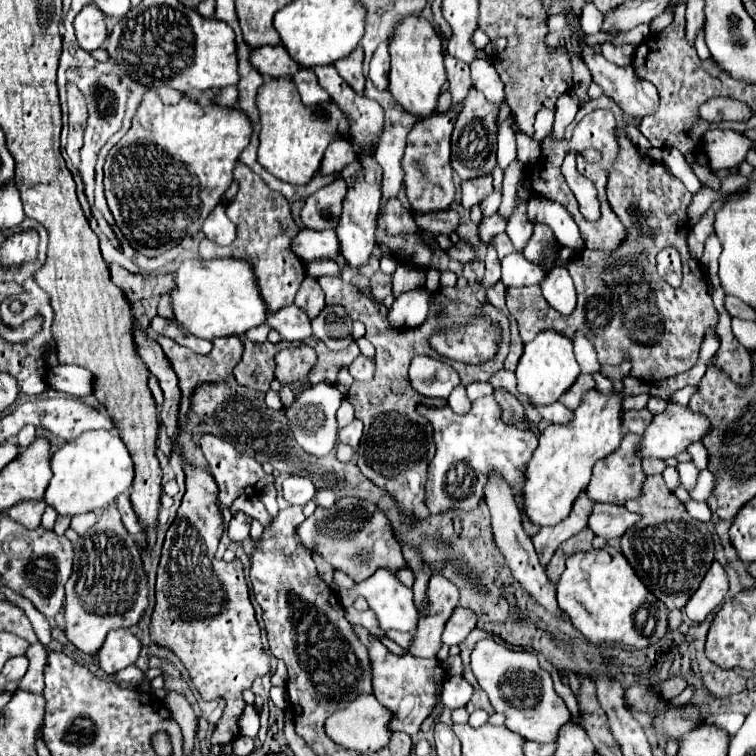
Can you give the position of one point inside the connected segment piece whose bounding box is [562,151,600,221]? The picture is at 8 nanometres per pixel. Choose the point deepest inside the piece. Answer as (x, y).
(583, 189)

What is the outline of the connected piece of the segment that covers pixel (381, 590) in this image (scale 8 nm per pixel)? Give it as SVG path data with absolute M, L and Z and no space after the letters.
M380 569L376 571L370 579L358 583L354 587L356 595L362 595L370 609L376 613L376 619L378 619L378 625L382 629L382 633L390 631L390 629L396 629L396 631L414 631L416 629L416 619L418 619L418 613L416 613L416 607L412 603L412 591L408 587L404 587L396 575L392 575L390 571L386 569Z

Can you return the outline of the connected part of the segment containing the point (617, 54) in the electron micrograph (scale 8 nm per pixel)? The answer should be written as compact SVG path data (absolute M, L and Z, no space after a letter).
M612 43L604 45L604 57L616 65L630 65L632 55L634 55L632 45L612 45Z

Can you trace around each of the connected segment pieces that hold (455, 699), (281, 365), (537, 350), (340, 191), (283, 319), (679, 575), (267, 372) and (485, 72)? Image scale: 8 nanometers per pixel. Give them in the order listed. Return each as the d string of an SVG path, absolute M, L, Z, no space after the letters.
M446 677L444 685L442 685L442 703L444 707L456 709L456 707L464 707L472 697L472 685L462 677Z
M308 345L290 347L276 355L276 379L280 383L296 383L300 377L306 377L316 363L316 351Z
M542 329L530 343L526 343L516 369L518 391L526 393L532 399L532 405L554 403L576 381L578 375L580 375L580 365L574 357L572 341L556 329Z
M334 179L330 185L322 187L314 195L310 195L302 207L302 221L308 229L334 229L340 221L342 201L346 195L344 179Z
M296 305L282 307L268 317L268 325L280 333L286 341L304 341L312 335L310 317Z
M662 475L646 479L642 495L624 505L628 511L642 513L642 519L622 535L622 553L634 567L644 585L668 607L682 609L700 587L714 561L714 539L706 523L688 515L686 505L666 487Z
M244 341L242 361L234 367L234 377L240 385L254 387L258 391L268 391L274 379L274 355L276 345L272 343L250 343Z
M478 57L476 61L470 63L470 69L474 87L480 89L488 101L500 105L504 101L504 83L500 81L492 63L486 57Z

